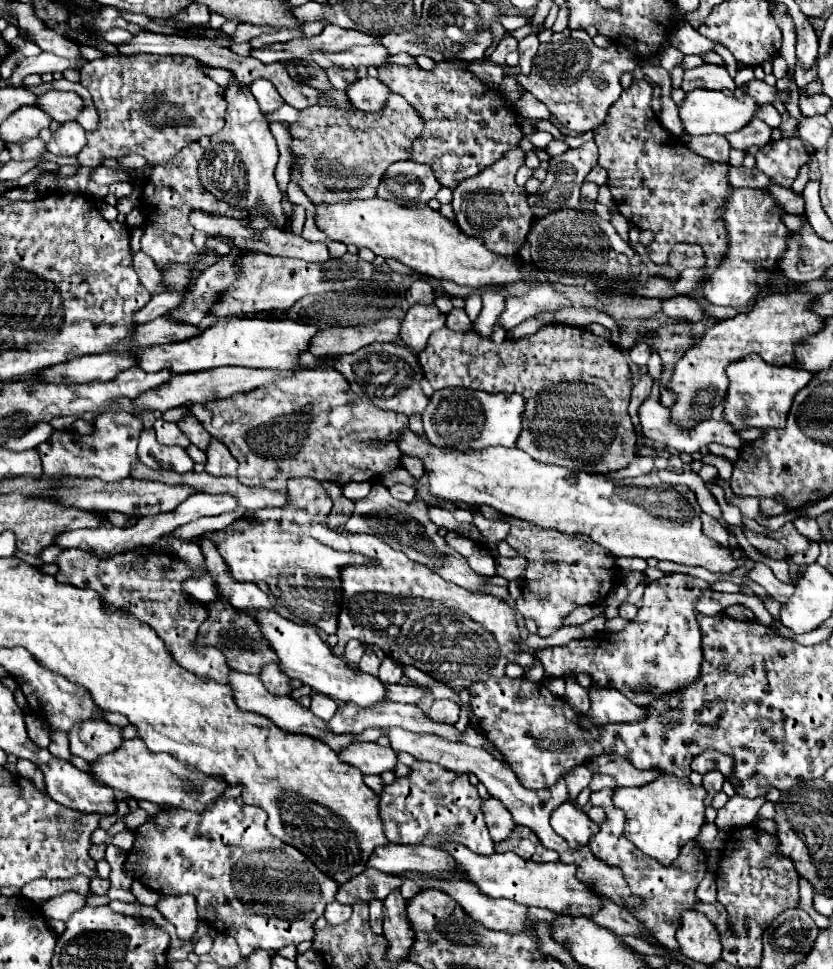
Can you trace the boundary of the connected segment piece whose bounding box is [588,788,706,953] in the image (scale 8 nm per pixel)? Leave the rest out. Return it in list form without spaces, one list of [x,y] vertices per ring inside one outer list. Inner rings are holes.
[[[604,788],[590,795],[590,803],[595,806],[596,801],[596,805],[604,809],[607,819],[604,823],[600,823],[600,833],[596,833],[588,845],[592,853],[600,857],[600,861],[604,861],[606,865],[616,865],[624,873],[624,879],[628,881],[632,893],[642,899],[640,909],[628,909],[628,911],[644,925],[644,929],[648,929],[648,933],[652,933],[652,937],[656,937],[656,941],[660,941],[660,945],[678,953],[680,945],[676,945],[676,929],[680,925],[680,913],[696,905],[694,891],[706,875],[706,853],[696,841],[690,841],[680,849],[680,855],[668,867],[640,853],[640,849],[624,837],[626,817],[620,809],[613,806],[611,797],[613,792],[614,789]]]

